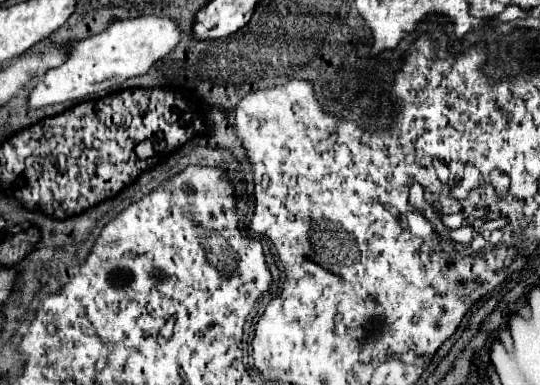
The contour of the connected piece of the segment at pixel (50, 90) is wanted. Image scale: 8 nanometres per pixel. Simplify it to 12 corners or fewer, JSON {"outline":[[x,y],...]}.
{"outline":[[169,16],[117,20],[47,70],[27,110],[145,74],[179,42]]}

